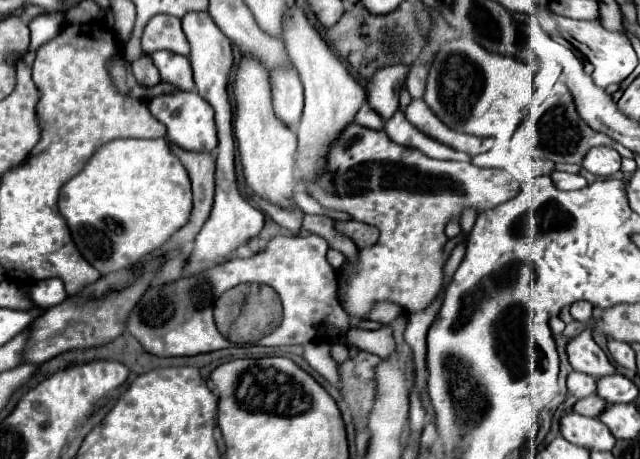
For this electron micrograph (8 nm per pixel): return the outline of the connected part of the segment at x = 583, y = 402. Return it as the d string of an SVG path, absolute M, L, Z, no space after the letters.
M591 394L589 398L581 398L581 400L577 400L575 406L573 406L573 412L595 418L597 414L601 414L601 410L603 410L605 406L607 406L607 404L605 404L603 398L599 398L597 394Z

